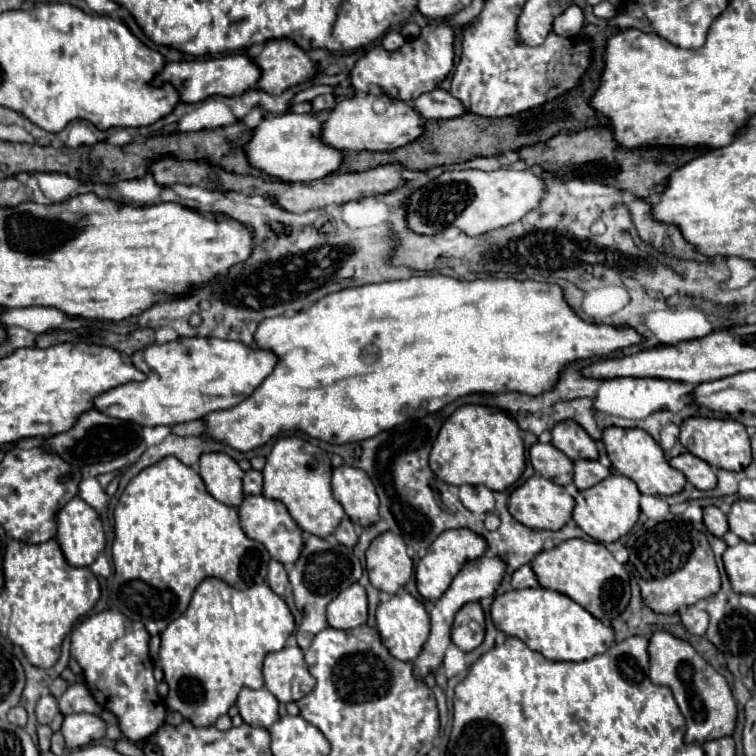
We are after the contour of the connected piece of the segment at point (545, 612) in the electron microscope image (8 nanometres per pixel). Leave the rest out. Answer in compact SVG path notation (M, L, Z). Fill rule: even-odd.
M544 587L496 595L490 615L498 631L522 639L532 651L544 655L548 661L586 661L614 645L612 627L606 627L594 615L586 613L586 609L570 597Z

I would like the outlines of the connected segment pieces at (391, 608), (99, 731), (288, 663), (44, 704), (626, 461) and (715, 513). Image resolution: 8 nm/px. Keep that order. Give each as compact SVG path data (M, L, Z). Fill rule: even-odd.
M402 591L402 595L392 595L390 601L378 605L376 613L376 627L380 631L382 643L390 649L390 653L400 661L414 661L418 653L422 651L422 645L428 639L430 633L430 617L422 601L412 597L408 591Z
M90 713L66 715L62 723L62 735L66 739L66 747L80 749L102 739L106 735L106 723Z
M284 647L268 653L264 659L266 689L276 695L280 703L292 703L308 695L316 681L310 675L300 647Z
M44 693L36 705L36 719L40 725L50 725L54 715L58 713L58 703L50 693Z
M610 427L610 429L606 429L602 441L606 445L606 453L608 453L610 461L612 461L612 467L616 471L620 471L624 477L632 479L638 485L640 493L666 497L666 495L676 495L676 493L680 493L684 489L684 485L686 485L684 473L670 467L670 463L664 457L662 447L644 429Z
M710 505L710 507L704 509L704 525L706 525L706 529L714 537L722 537L728 531L728 519L726 519L726 515L718 507L714 507L714 505Z

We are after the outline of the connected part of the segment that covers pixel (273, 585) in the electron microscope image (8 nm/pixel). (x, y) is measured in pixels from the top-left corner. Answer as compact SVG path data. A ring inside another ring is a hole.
M274 559L270 561L270 565L268 565L268 581L266 583L274 593L284 595L284 589L288 585L288 575L286 575L286 569L284 569L284 565L280 561L274 561Z

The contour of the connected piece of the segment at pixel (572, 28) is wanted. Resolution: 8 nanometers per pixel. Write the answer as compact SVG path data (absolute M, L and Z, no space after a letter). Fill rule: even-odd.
M570 5L552 23L552 31L556 35L562 35L562 37L576 37L582 27L584 27L584 13L578 5Z

